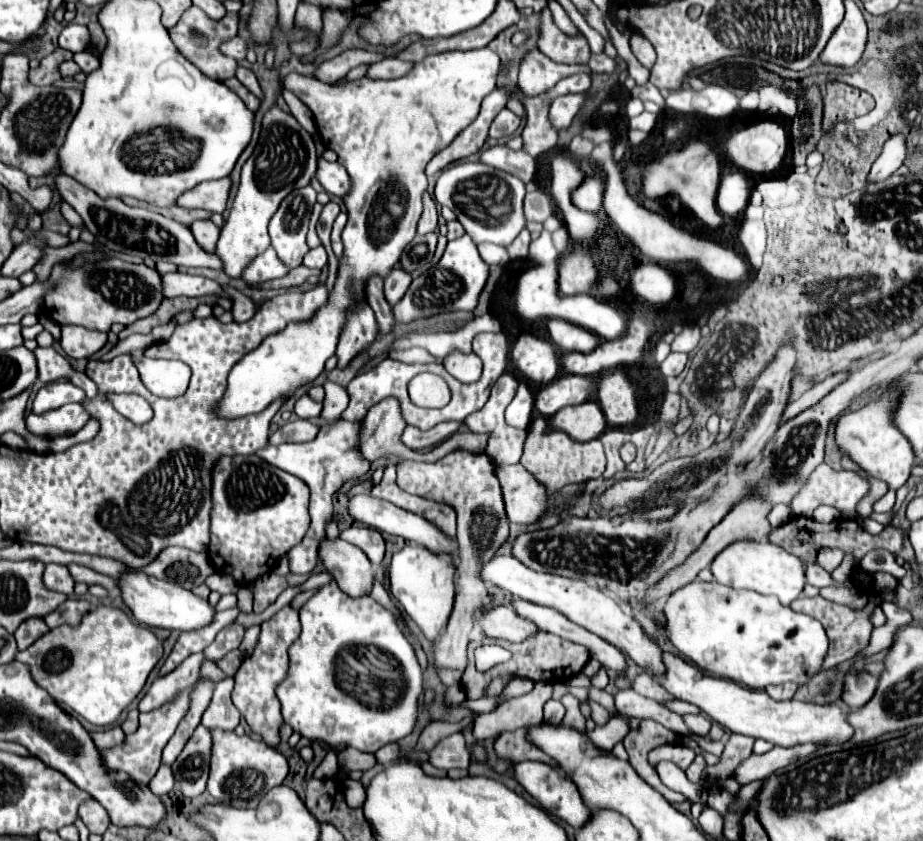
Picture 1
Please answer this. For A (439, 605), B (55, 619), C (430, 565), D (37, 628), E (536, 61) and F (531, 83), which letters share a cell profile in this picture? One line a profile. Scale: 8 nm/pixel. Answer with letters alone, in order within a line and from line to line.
A C
B
D
E F

